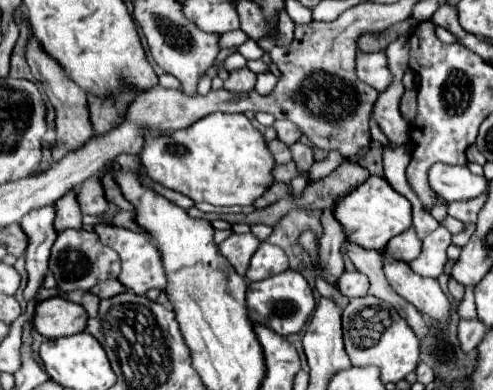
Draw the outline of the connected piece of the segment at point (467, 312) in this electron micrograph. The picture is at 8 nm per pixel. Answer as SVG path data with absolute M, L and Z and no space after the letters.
M466 287L466 295L458 307L460 319L476 319L476 305L474 305L474 287Z

